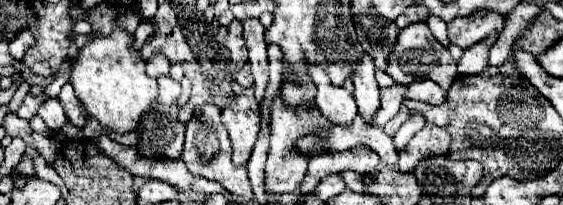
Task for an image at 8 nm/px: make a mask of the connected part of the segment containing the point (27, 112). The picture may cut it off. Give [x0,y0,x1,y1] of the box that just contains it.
[16,94,46,120]

